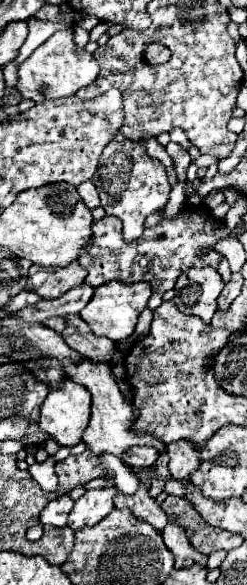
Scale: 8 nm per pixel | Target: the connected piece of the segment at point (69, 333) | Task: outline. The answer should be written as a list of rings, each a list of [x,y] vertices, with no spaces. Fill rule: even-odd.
[[[68,315],[66,321],[68,327],[62,333],[62,337],[80,355],[92,361],[108,361],[110,355],[116,351],[116,343],[104,337],[96,337],[92,329],[80,319],[80,315]]]

